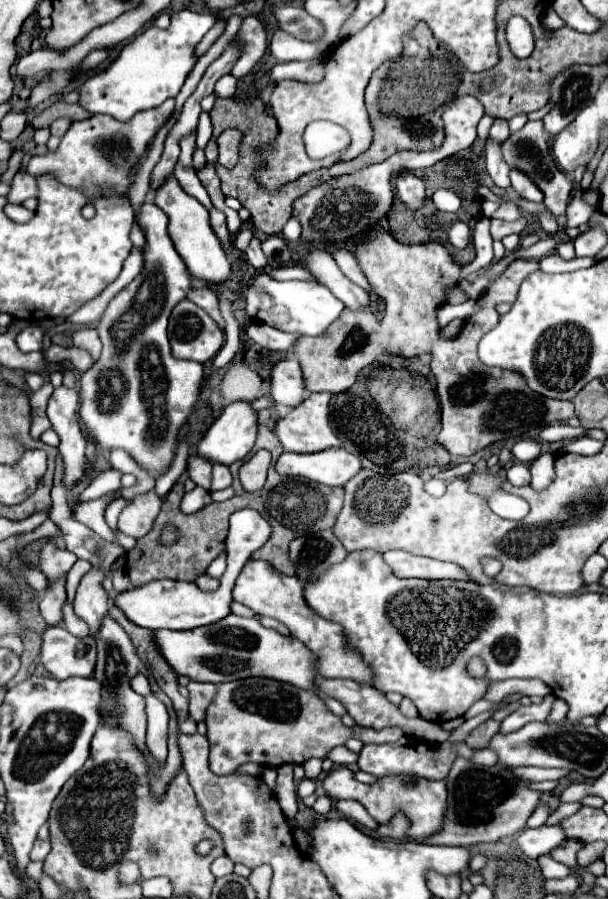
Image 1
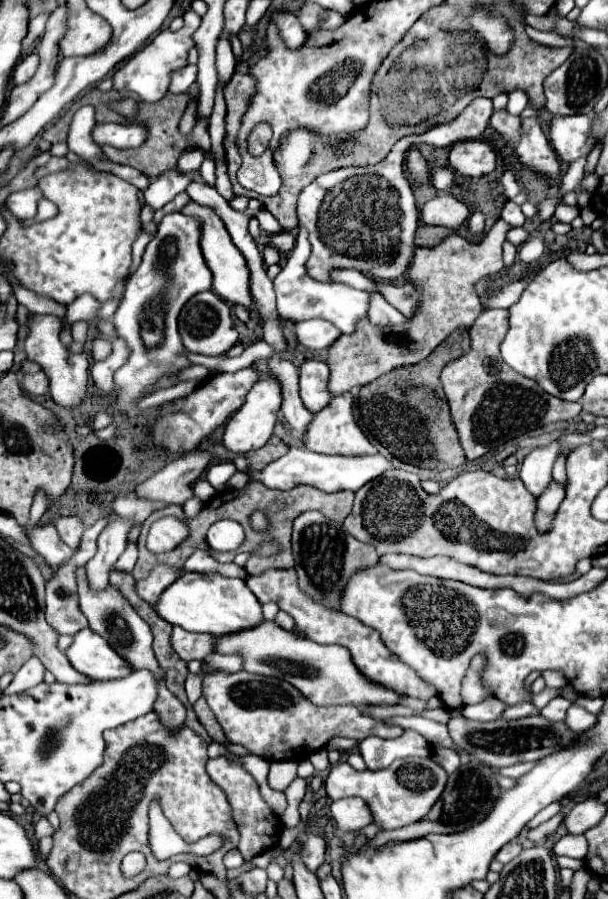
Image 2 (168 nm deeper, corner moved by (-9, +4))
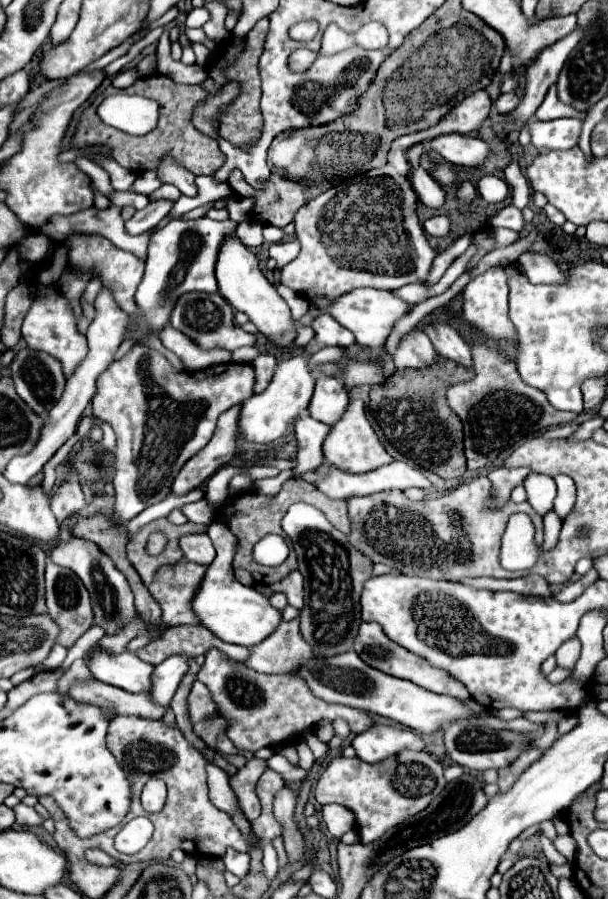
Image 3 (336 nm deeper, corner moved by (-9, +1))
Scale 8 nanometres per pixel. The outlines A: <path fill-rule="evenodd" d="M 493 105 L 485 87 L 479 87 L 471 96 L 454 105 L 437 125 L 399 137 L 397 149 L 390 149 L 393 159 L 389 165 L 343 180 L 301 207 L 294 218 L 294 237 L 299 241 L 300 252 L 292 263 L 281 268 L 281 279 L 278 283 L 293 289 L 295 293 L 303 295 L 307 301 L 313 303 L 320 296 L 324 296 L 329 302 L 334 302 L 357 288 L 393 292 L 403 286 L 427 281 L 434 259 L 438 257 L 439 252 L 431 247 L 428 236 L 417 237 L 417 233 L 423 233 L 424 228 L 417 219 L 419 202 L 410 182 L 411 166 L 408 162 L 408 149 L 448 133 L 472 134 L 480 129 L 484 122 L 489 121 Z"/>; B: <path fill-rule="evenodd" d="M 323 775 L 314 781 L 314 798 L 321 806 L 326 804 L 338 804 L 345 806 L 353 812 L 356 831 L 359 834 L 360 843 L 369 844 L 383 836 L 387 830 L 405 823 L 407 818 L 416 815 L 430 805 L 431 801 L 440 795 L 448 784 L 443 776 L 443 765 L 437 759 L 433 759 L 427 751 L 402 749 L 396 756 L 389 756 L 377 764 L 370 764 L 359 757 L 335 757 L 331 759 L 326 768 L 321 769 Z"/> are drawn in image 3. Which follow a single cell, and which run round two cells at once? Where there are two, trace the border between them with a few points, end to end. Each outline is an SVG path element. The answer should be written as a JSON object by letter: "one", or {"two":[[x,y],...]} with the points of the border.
{"A":"one","B":"one"}

